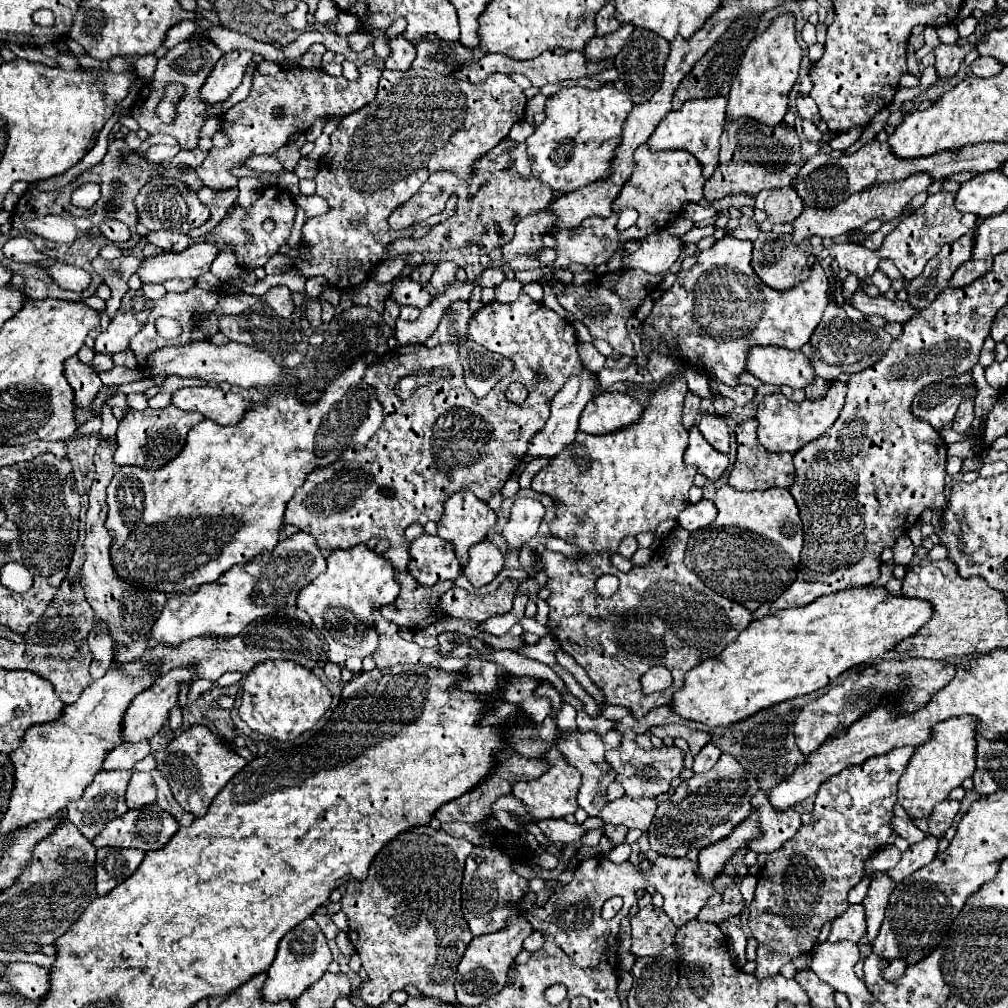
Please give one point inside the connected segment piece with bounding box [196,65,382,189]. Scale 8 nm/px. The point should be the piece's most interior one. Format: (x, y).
(300, 95)

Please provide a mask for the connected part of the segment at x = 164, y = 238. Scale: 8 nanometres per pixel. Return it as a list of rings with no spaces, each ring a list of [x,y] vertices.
[[[150,231],[150,233],[146,235],[146,239],[148,239],[152,245],[158,245],[158,247],[168,249],[168,251],[182,251],[182,249],[186,249],[186,247],[192,245],[192,243],[204,241],[204,237],[190,239],[188,235],[170,233],[170,231]]]

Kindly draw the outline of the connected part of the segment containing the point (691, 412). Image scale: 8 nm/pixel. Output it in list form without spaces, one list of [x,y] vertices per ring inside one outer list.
[[[692,391],[686,393],[686,403],[684,403],[684,427],[690,429],[696,421],[696,415],[698,415],[698,409],[700,409],[700,397]]]

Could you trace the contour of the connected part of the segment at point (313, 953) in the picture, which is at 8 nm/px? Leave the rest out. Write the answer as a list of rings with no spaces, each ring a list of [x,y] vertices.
[[[312,917],[304,919],[302,925],[296,925],[294,929],[290,929],[278,945],[278,953],[276,953],[274,963],[268,967],[268,977],[262,987],[264,999],[274,1001],[274,1003],[282,1001],[282,999],[294,1001],[302,995],[302,991],[308,985],[318,981],[326,973],[328,965],[332,963],[332,953],[330,953],[330,947],[326,941],[328,939],[324,937],[322,929],[318,927],[318,923]]]

